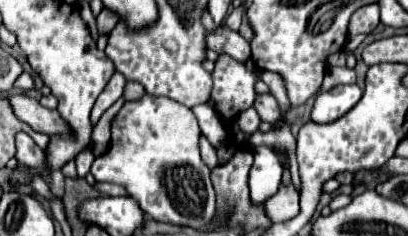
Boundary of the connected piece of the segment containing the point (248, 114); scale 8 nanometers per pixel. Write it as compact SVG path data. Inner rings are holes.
M251 107L251 109L247 109L247 111L243 111L243 113L237 115L237 125L239 125L239 129L241 129L243 133L253 135L253 133L259 129L261 119L259 119L257 111Z

